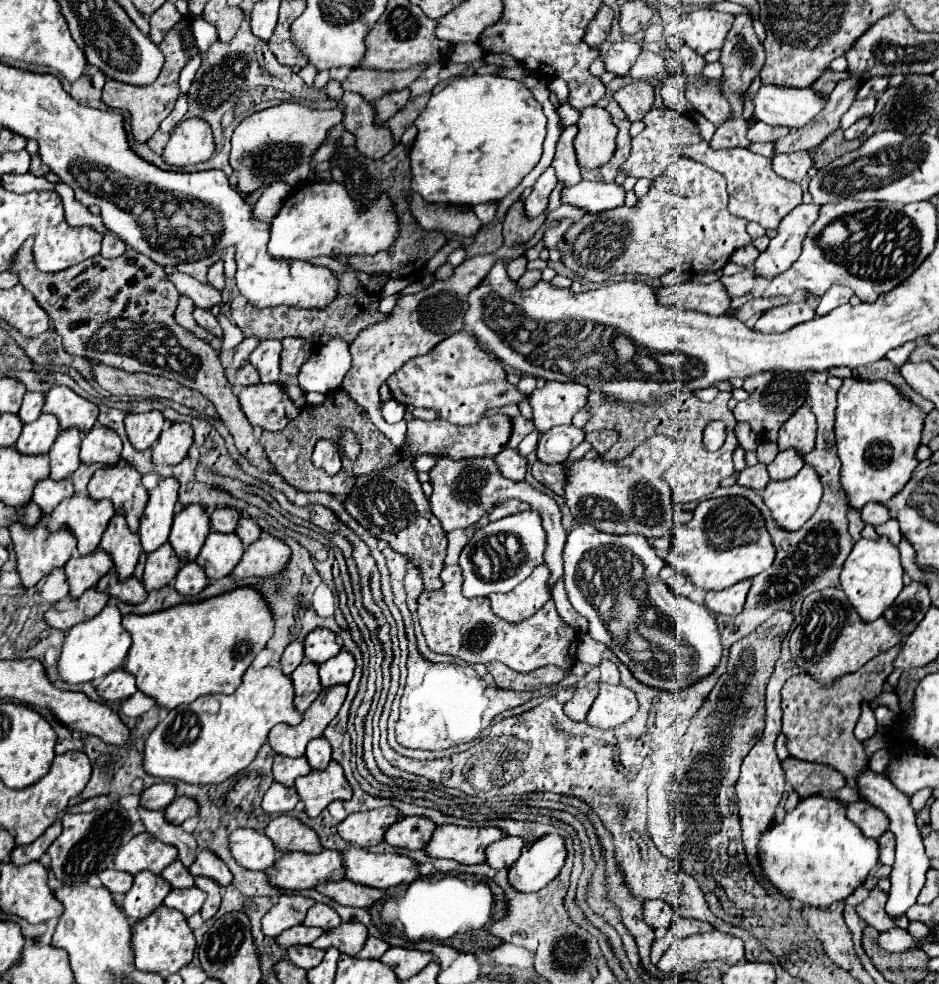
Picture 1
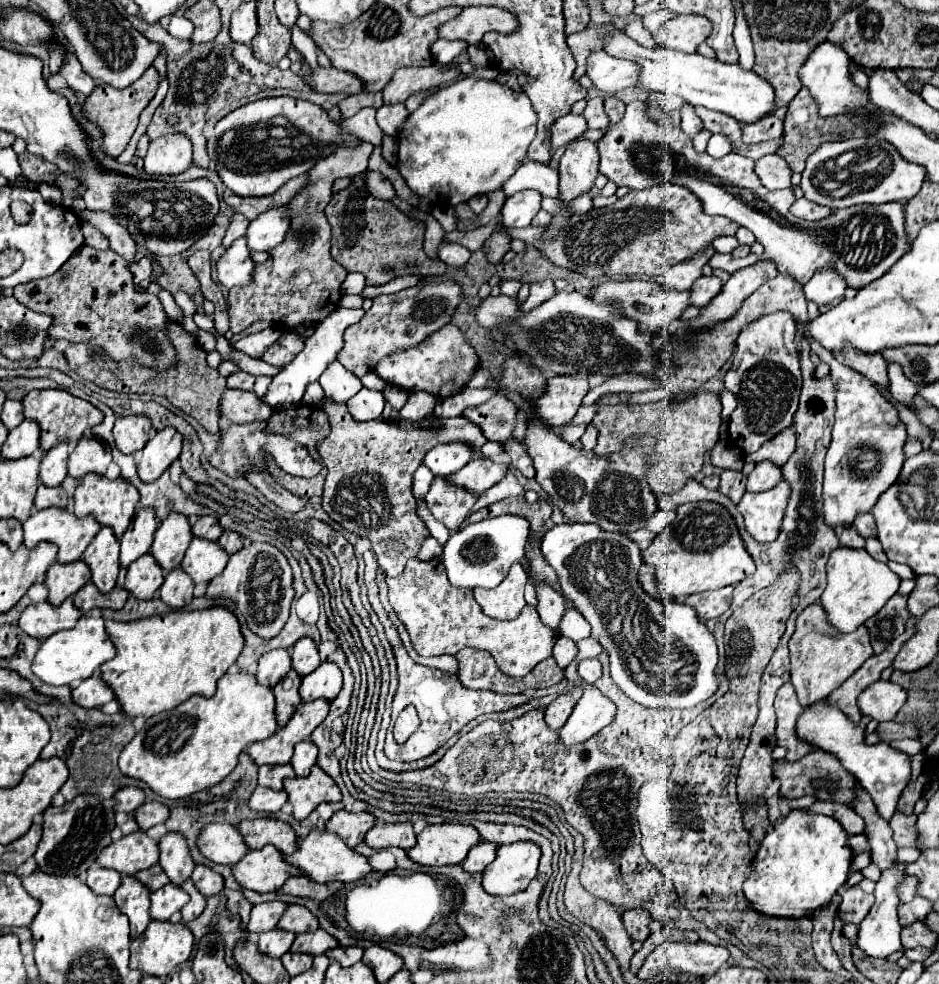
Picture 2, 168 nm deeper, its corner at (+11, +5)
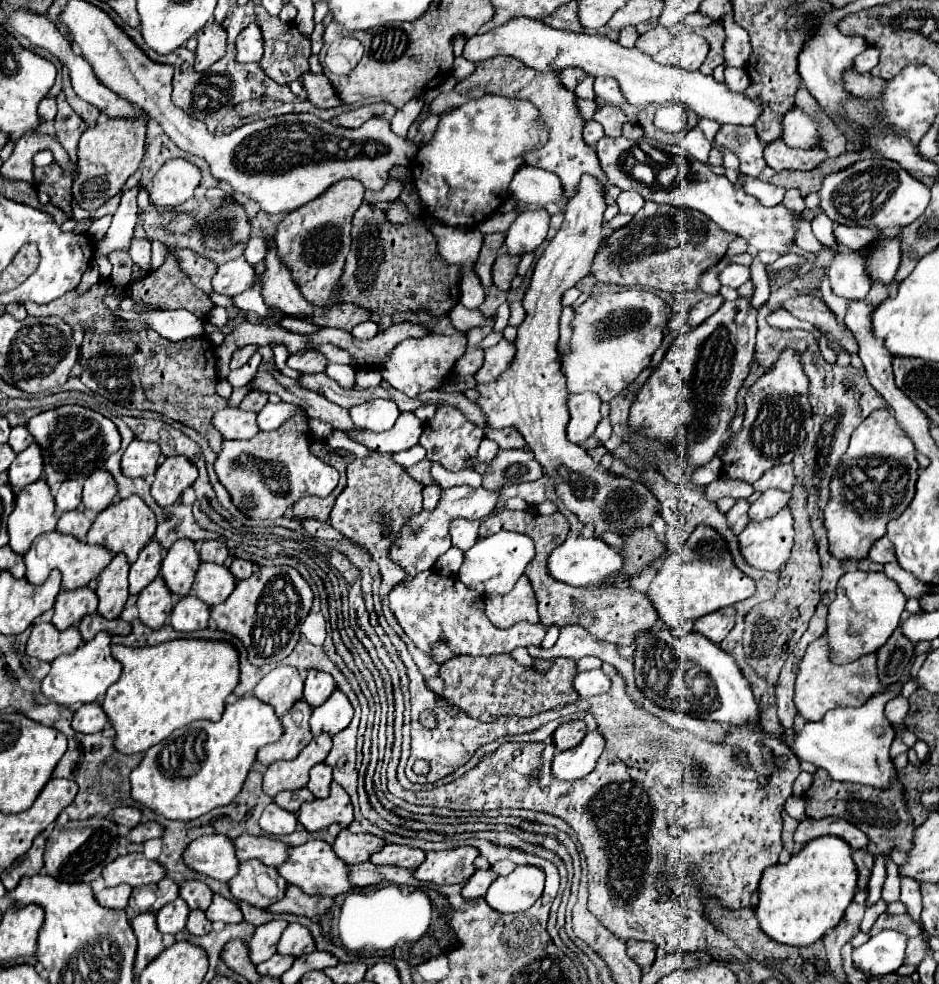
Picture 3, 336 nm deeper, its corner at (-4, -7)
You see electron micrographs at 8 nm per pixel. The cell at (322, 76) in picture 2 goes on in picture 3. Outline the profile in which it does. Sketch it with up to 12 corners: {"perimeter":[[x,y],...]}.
{"perimeter":[[323,73],[299,77],[315,107],[337,107],[335,89]]}

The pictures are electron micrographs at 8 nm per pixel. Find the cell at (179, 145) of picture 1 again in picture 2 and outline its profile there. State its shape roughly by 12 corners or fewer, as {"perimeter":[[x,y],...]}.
{"perimeter":[[184,133],[150,141],[148,175],[176,175],[190,167],[192,143]]}

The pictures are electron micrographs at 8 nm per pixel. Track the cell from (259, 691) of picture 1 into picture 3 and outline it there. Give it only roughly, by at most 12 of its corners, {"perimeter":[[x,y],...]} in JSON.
{"perimeter":[[251,695],[131,771],[133,801],[173,821],[229,805],[283,735]]}

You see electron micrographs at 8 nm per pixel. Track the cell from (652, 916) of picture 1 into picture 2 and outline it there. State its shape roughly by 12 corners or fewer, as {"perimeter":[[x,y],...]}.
{"perimeter":[[644,909],[622,915],[624,927],[634,941],[650,935],[652,915]]}

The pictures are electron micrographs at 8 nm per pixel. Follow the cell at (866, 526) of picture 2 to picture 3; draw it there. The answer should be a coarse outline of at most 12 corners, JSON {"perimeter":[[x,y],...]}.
{"perimeter":[[887,537],[869,551],[869,559],[881,565],[895,561],[895,547]]}

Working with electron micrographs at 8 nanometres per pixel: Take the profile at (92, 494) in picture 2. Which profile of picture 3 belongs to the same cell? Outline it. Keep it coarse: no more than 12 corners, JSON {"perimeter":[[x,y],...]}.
{"perimeter":[[137,495],[111,503],[85,541],[133,563],[157,521]]}

